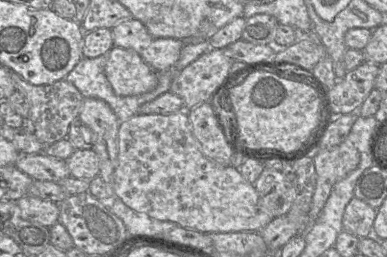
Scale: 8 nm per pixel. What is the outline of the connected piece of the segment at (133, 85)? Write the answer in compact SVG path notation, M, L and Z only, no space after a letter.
M114 46L107 53L105 75L117 96L152 91L158 84L157 73L133 50Z

